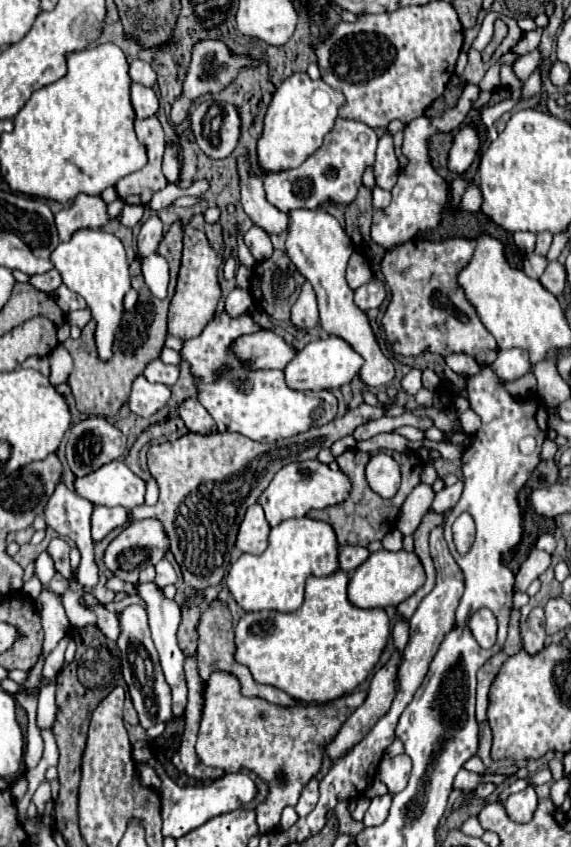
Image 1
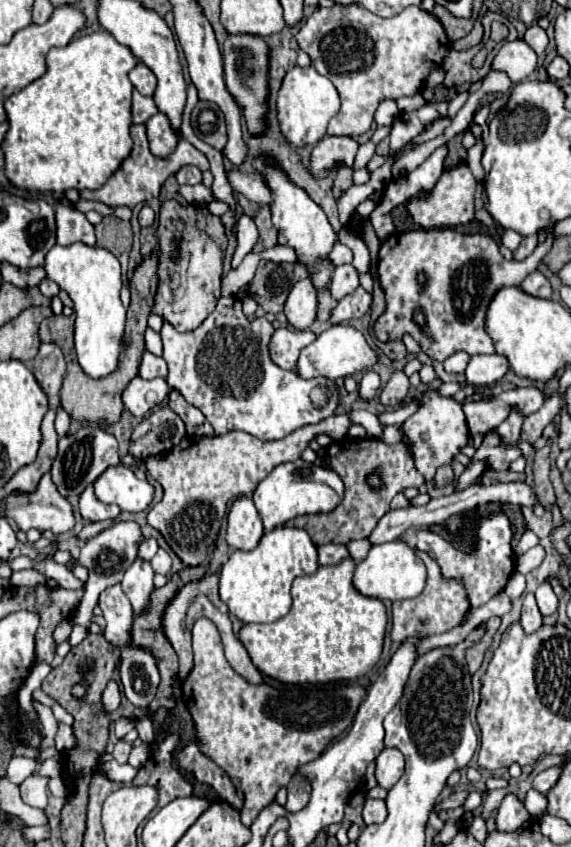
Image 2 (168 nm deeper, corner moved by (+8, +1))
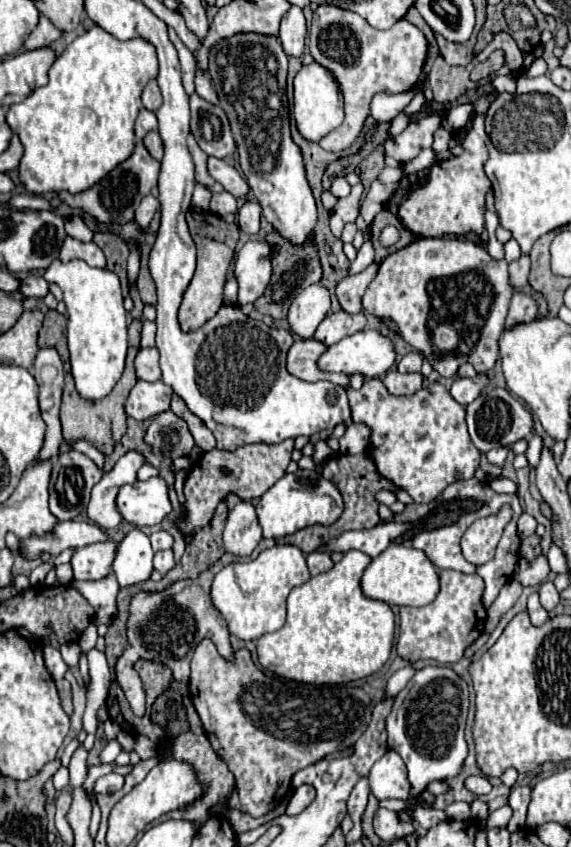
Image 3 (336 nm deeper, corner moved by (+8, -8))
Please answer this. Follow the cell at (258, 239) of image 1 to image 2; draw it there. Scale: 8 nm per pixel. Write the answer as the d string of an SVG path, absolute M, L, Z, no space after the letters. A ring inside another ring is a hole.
M249 216L239 218L239 228L237 228L237 250L233 254L233 268L239 266L239 262L255 248L257 244L257 226Z

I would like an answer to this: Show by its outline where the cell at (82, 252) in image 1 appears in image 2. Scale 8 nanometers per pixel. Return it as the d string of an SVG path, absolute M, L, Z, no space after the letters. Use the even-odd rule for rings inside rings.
M83 242L69 246L55 244L45 256L45 272L49 280L57 282L75 302L75 350L83 372L91 378L111 374L119 362L127 312L119 300L119 290L123 286L119 260L101 246L87 246Z

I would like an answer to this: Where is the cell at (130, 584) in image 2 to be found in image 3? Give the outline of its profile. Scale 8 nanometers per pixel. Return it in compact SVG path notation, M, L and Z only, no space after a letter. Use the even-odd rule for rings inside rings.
M139 529L127 531L127 535L117 543L113 561L113 573L117 575L119 585L135 585L139 581L145 581L149 579L151 571L153 549L149 537Z

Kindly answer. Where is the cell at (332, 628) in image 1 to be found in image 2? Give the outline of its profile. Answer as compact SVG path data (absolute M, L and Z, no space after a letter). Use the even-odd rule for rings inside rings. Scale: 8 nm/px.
M351 558L337 566L319 566L315 574L301 576L293 582L293 606L289 614L271 624L243 624L239 640L261 674L285 684L327 684L335 680L357 680L377 664L383 650L387 612L381 600L367 598L355 590L351 582L353 570L355 562Z

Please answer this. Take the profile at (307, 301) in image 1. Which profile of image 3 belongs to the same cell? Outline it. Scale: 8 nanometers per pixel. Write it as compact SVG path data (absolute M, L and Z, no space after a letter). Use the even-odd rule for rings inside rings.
M321 283L305 287L289 307L287 321L291 331L303 339L313 337L317 325L325 319L329 309L331 309L331 297Z

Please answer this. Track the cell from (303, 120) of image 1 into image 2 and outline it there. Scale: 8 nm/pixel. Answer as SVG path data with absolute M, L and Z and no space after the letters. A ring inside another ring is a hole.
M295 66L283 78L279 96L277 96L277 120L279 130L287 138L291 148L301 148L307 144L319 142L327 134L327 122L339 110L339 94L329 78L317 74L313 66L299 68Z

